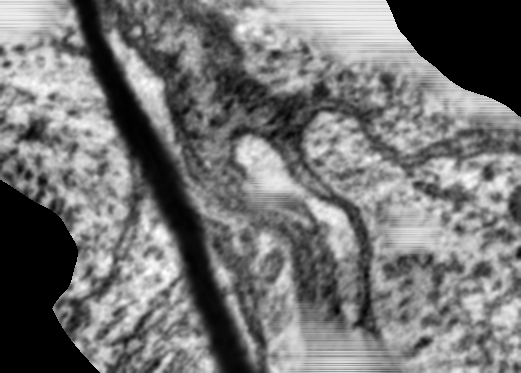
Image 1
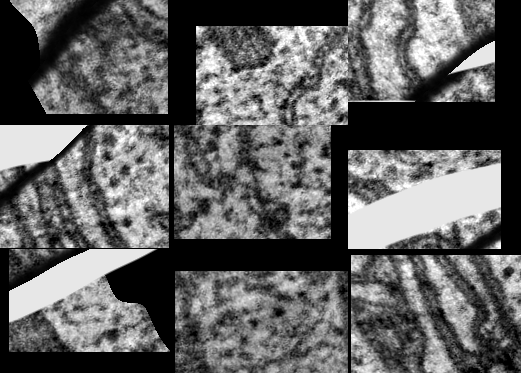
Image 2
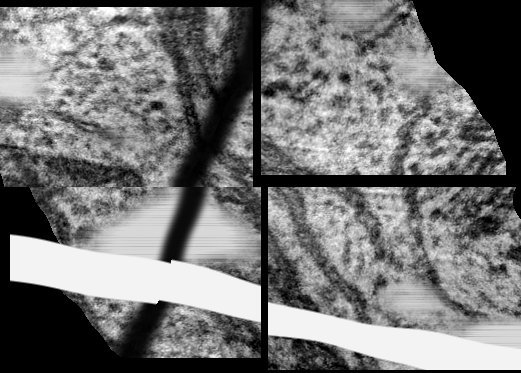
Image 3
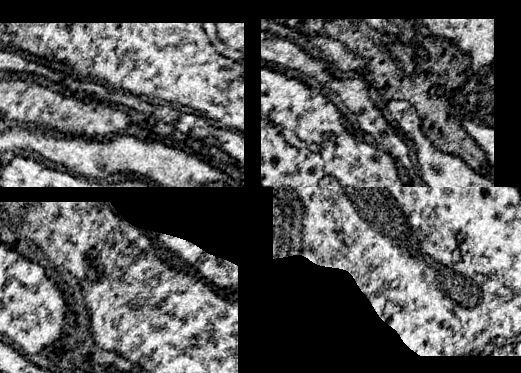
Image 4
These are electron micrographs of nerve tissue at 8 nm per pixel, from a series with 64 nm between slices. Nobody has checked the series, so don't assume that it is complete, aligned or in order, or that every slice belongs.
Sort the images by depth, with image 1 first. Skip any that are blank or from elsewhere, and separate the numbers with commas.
1, 3, 4, 2

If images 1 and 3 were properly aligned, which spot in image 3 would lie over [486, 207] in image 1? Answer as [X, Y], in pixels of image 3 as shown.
[46, 109]

